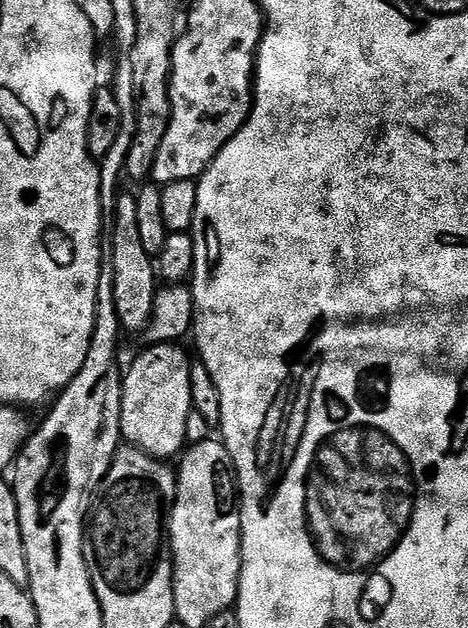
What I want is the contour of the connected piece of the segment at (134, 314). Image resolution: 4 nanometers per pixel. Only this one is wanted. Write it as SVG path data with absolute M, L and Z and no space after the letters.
M123 194L117 205L111 208L115 218L115 234L112 237L112 263L115 265L115 310L122 329L126 332L142 333L148 327L150 316L154 310L154 298L159 287L154 259L143 249L140 241L138 214L136 213L136 197Z

